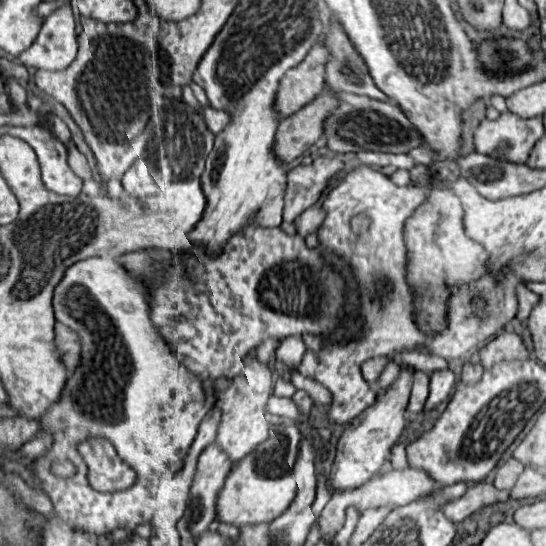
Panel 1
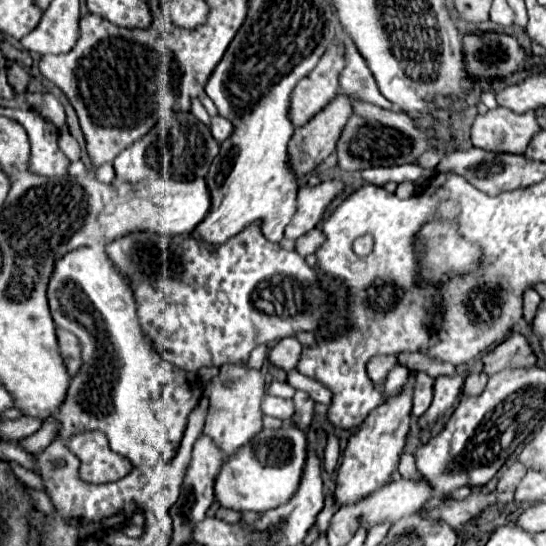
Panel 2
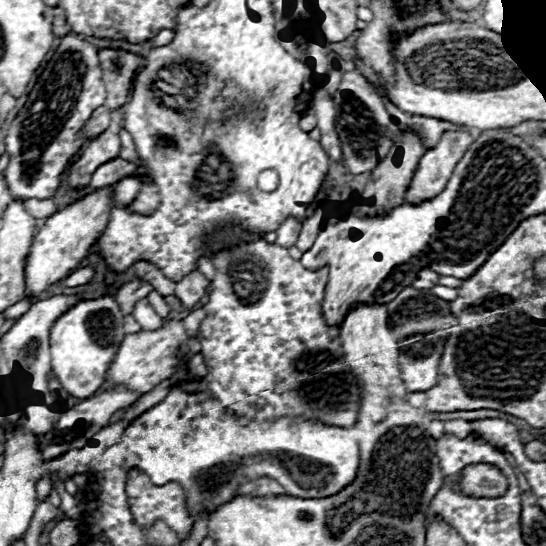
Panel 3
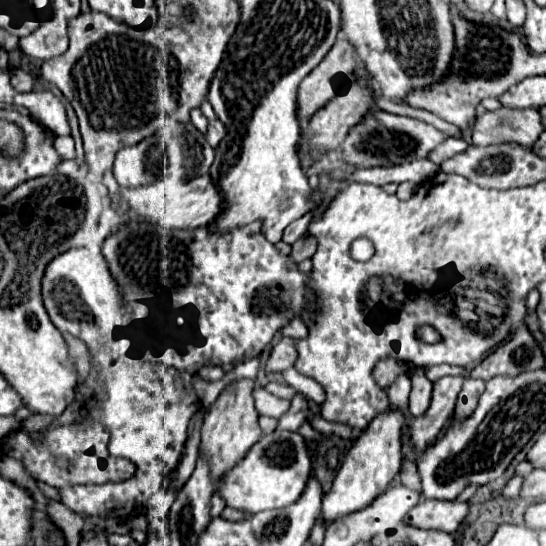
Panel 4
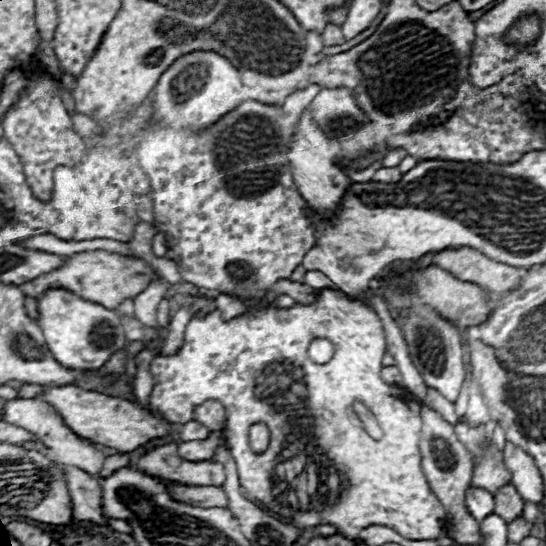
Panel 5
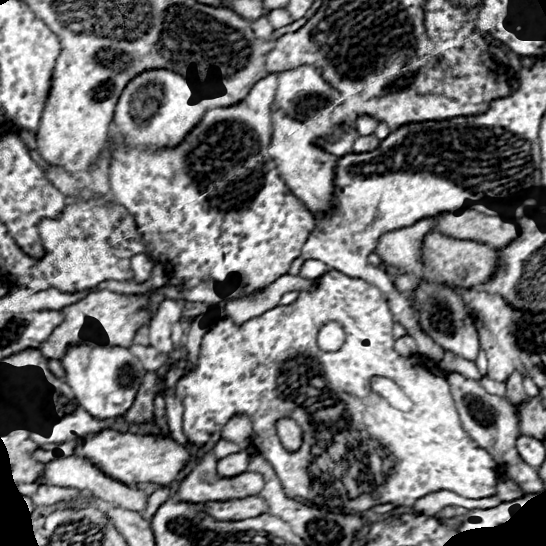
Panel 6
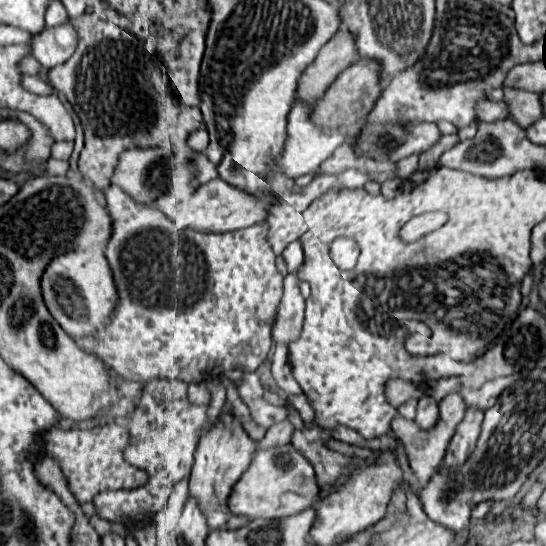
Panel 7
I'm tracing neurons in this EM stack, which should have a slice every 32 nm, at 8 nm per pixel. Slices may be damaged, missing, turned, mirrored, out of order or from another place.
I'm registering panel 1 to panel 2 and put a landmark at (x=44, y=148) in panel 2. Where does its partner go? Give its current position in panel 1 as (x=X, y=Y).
(x=54, y=168)

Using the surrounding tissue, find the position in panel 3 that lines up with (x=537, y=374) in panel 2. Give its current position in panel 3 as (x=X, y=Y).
(x=91, y=56)

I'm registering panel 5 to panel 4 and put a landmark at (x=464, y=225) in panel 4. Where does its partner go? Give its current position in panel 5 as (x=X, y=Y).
(x=375, y=442)

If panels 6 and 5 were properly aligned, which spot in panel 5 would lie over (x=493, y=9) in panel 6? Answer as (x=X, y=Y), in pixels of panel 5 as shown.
(x=545, y=61)

